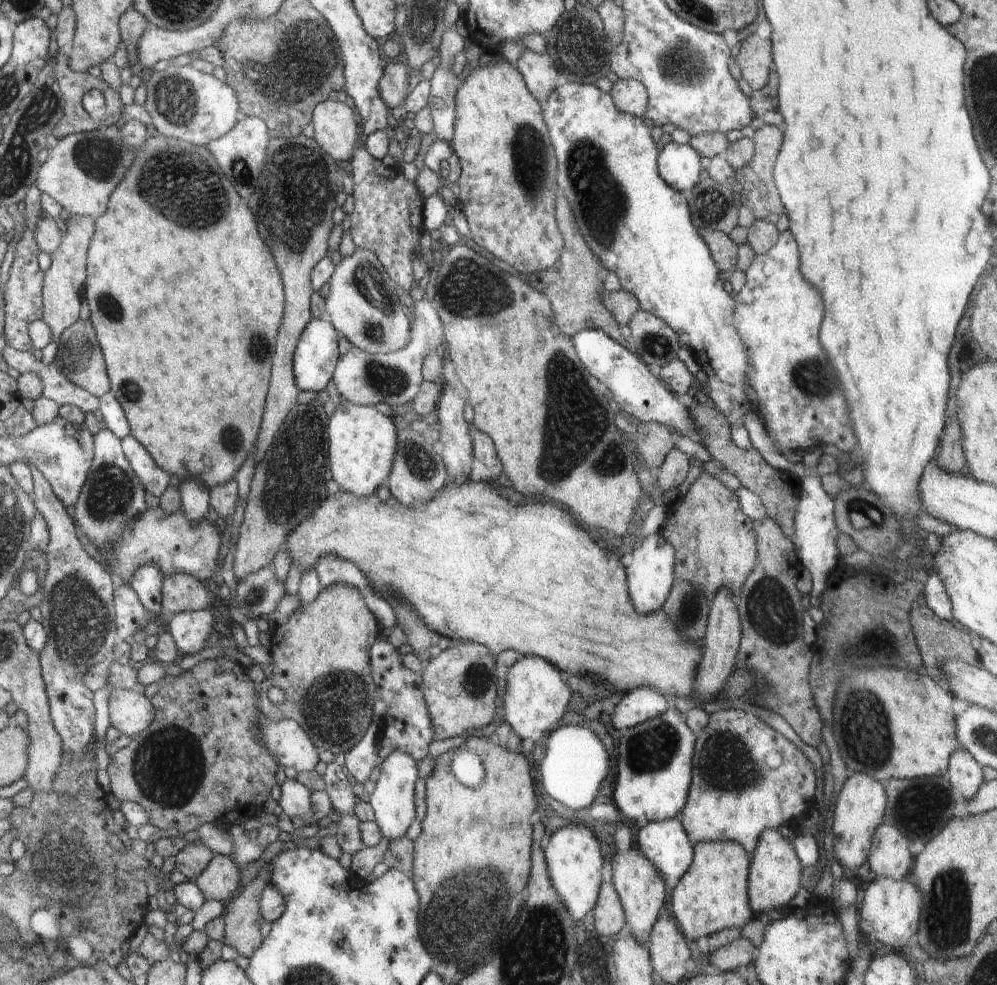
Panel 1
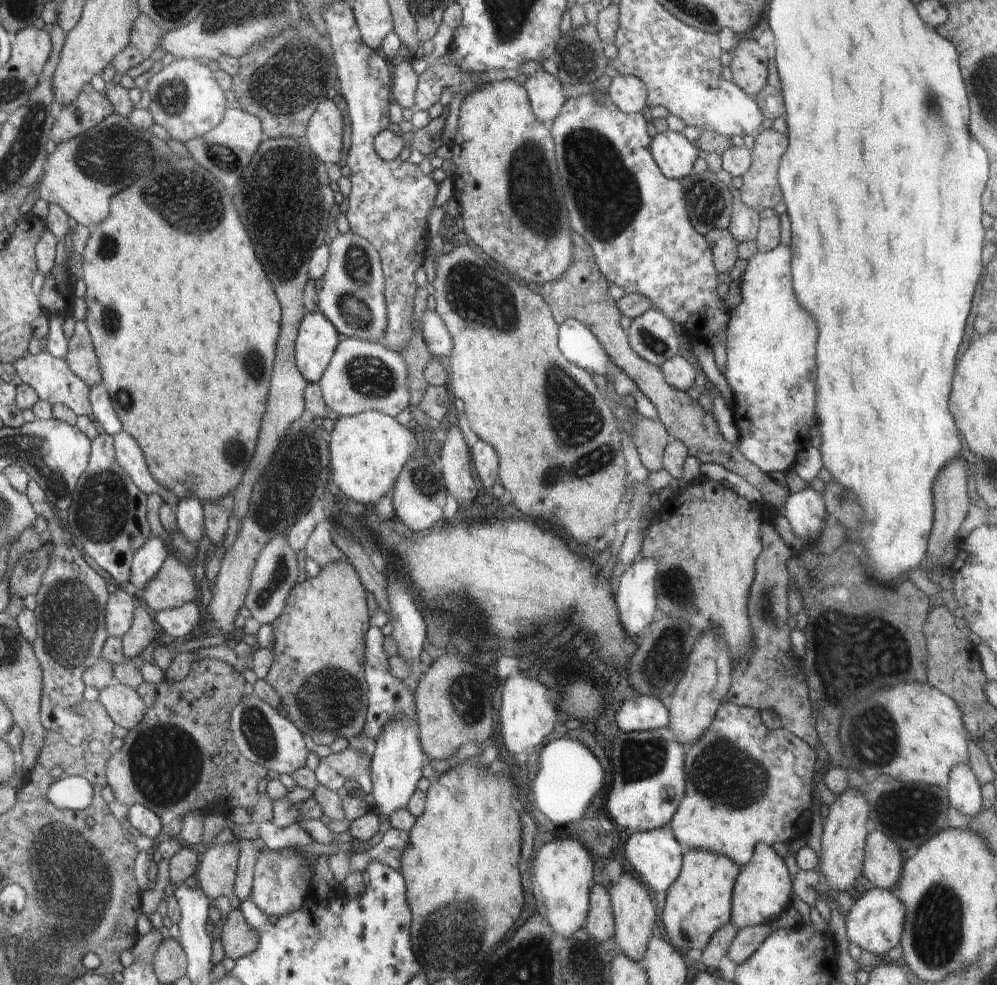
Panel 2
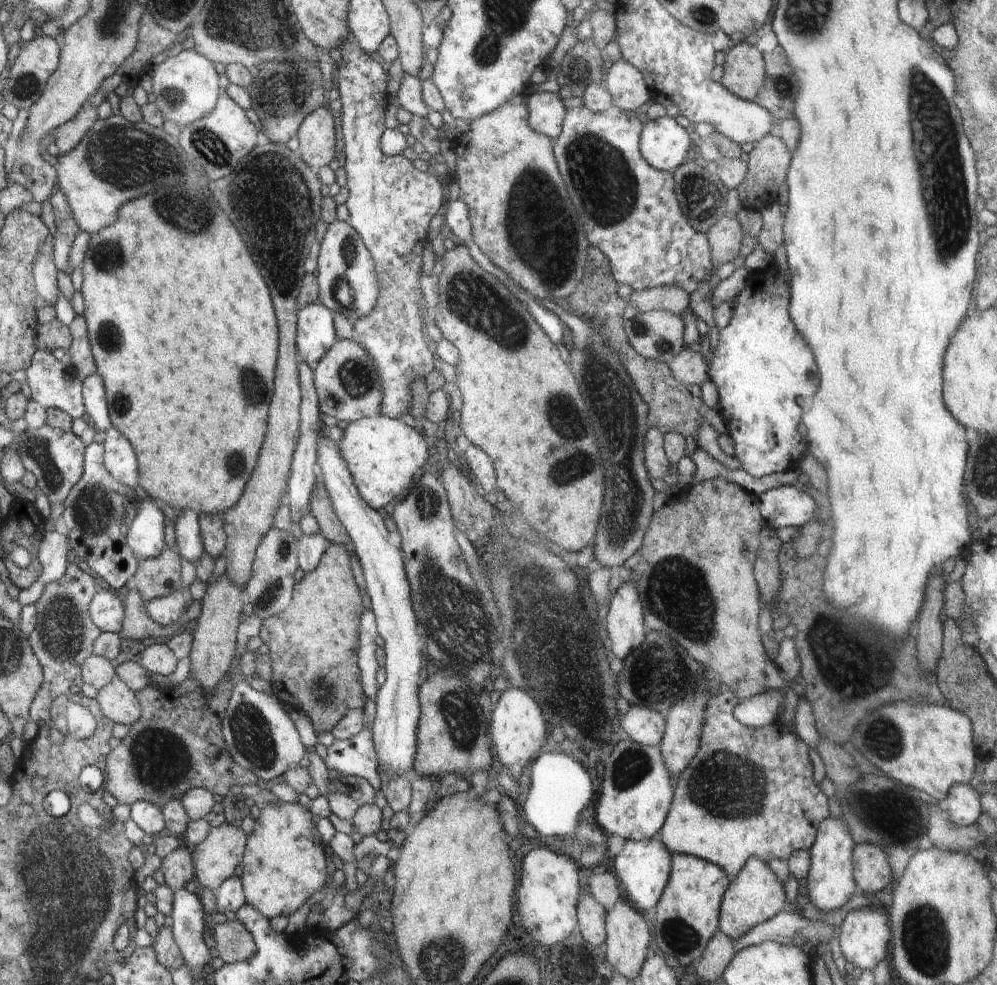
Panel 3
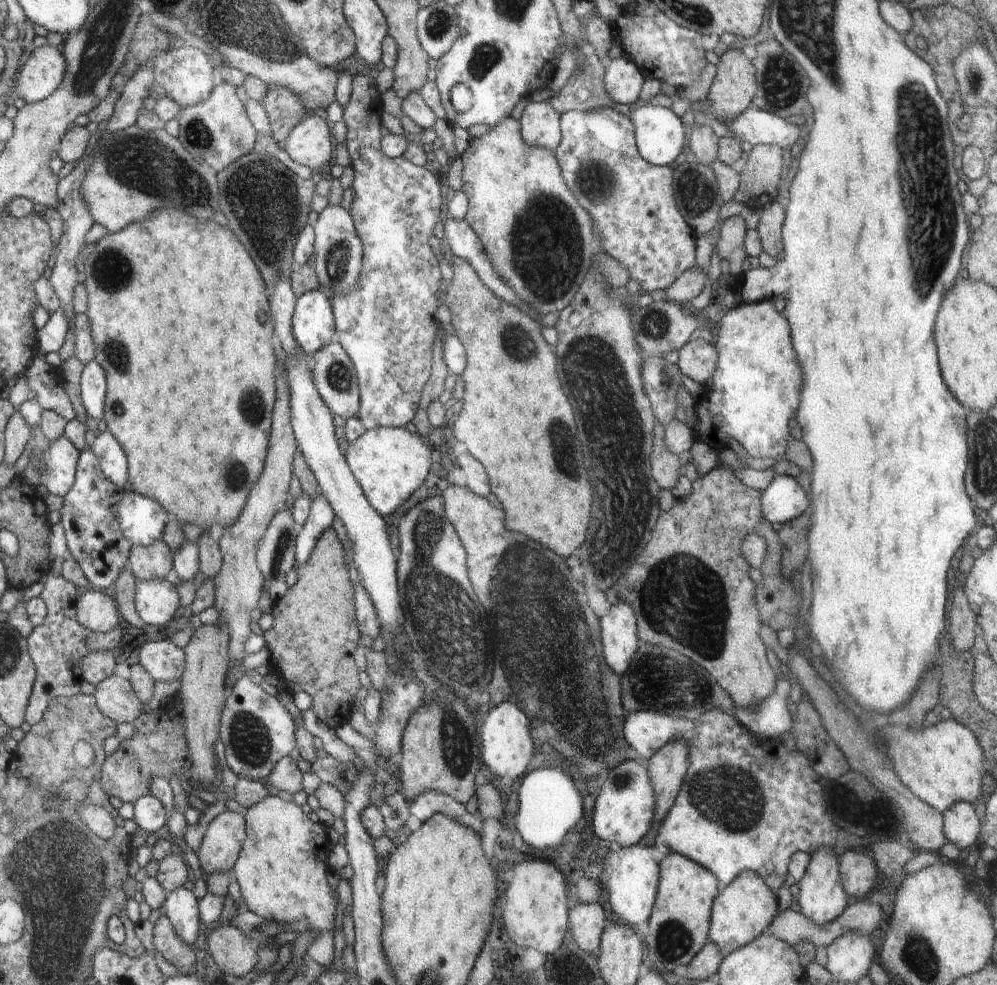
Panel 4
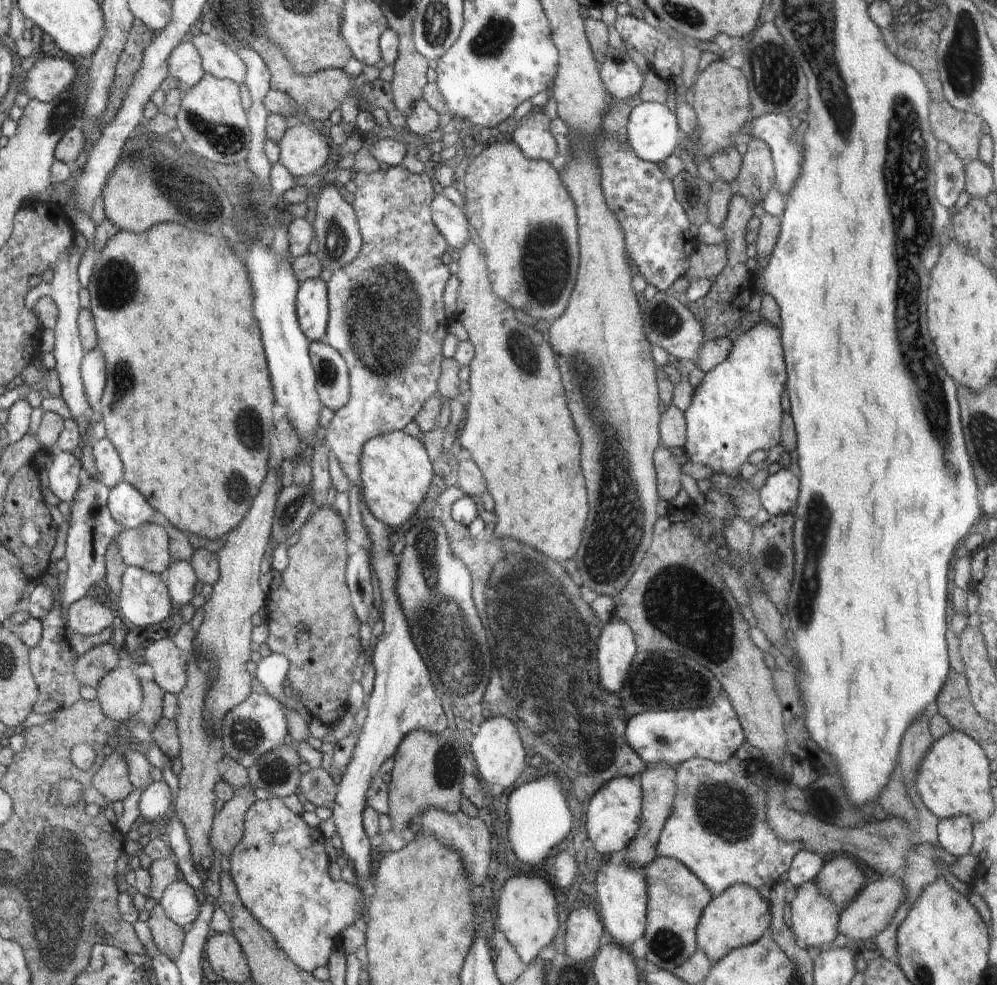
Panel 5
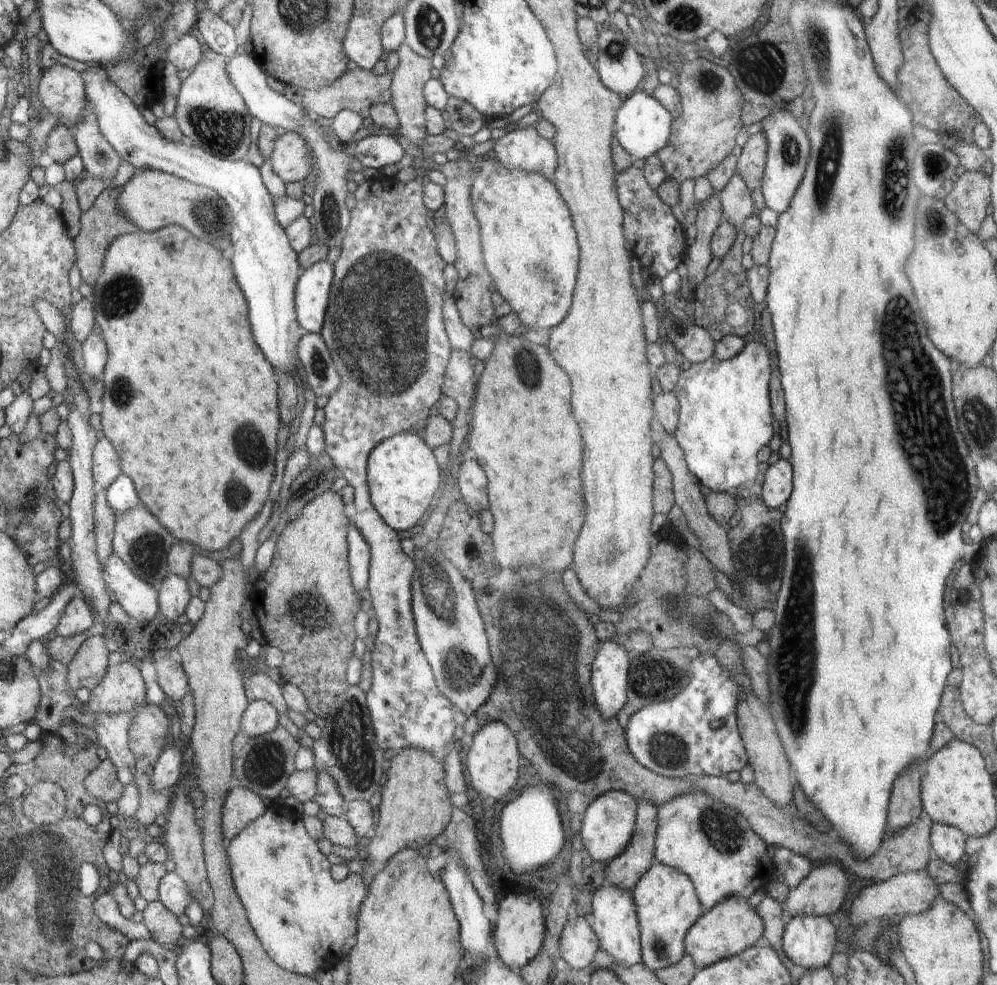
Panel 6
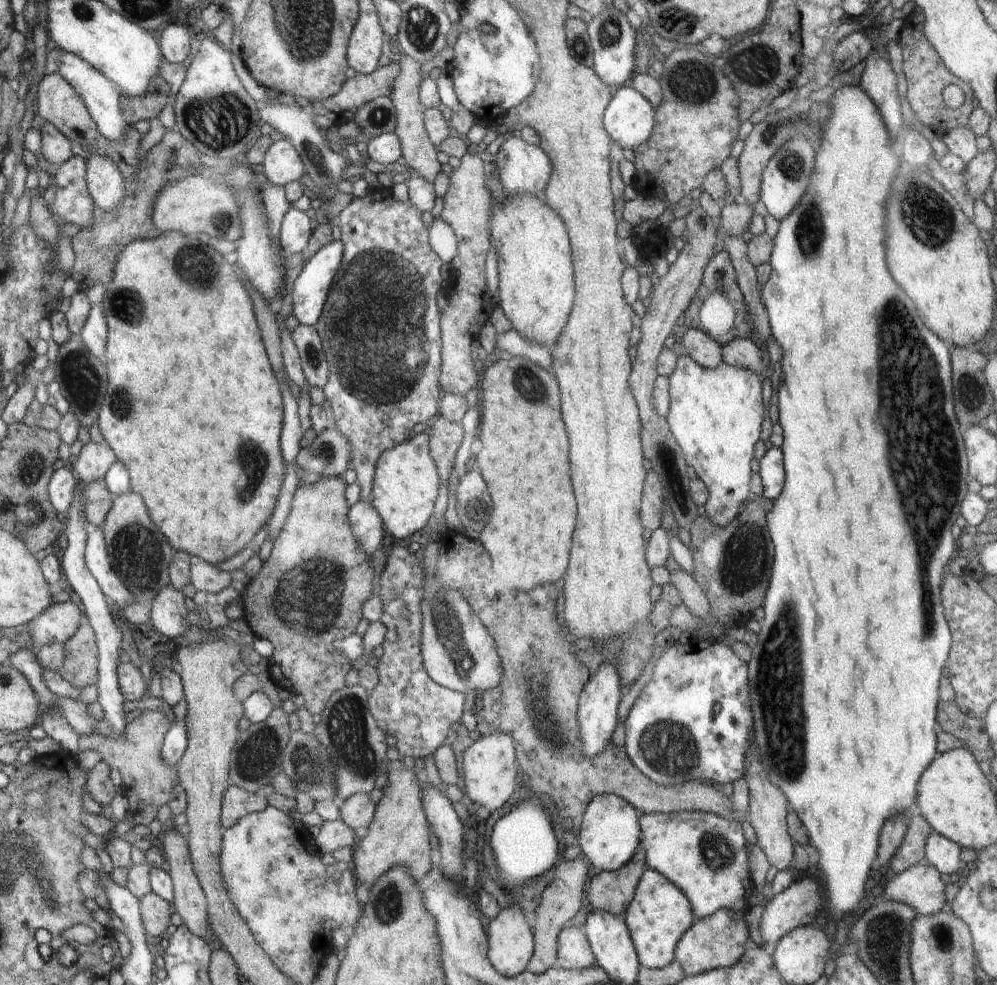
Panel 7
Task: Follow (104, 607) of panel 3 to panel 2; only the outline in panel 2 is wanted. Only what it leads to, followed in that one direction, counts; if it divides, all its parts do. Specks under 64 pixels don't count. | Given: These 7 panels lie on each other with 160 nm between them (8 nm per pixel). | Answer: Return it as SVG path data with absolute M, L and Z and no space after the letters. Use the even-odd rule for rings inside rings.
M123 588L112 592L106 602L106 628L110 637L122 639L131 628L137 601L131 598Z

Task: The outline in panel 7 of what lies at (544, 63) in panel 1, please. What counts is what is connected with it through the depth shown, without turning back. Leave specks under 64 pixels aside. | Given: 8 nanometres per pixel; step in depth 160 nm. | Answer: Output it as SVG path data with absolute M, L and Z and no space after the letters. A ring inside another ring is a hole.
M506 136L495 145L494 156L500 180L508 196L533 194L541 199L552 174L552 163L547 152L540 145L533 145L522 137Z

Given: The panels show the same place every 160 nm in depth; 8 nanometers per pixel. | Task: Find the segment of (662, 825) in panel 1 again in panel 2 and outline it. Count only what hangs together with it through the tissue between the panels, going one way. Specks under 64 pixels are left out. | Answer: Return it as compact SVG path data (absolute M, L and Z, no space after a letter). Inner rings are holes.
M658 828L648 832L634 832L624 846L625 858L630 863L632 874L653 894L667 892L682 870L683 846L668 828Z

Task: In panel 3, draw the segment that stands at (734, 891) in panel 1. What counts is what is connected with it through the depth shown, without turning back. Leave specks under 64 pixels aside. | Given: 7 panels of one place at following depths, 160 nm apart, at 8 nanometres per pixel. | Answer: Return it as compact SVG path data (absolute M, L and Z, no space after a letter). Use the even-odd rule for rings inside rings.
M674 853L671 859L668 884L655 904L654 928L668 940L676 960L686 967L701 956L708 941L719 930L721 902L732 878L717 864L694 855Z

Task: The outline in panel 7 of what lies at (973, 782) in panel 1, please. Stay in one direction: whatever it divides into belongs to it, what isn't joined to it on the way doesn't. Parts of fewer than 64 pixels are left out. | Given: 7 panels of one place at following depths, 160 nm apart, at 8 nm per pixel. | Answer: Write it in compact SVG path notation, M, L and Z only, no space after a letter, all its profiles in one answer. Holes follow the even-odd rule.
M932 832L925 844L925 856L929 864L935 866L940 874L950 875L961 864L959 844L943 837L941 834Z

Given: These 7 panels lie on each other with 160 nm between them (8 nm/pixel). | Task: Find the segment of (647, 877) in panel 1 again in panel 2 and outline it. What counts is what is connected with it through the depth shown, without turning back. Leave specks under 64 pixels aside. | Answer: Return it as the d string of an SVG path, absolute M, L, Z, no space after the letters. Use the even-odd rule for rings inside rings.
M632 872L623 873L616 884L611 884L607 889L612 904L612 916L614 916L614 938L624 956L628 956L634 962L641 962L646 953L651 938L656 931L656 912L652 899L654 895L645 885L635 877Z

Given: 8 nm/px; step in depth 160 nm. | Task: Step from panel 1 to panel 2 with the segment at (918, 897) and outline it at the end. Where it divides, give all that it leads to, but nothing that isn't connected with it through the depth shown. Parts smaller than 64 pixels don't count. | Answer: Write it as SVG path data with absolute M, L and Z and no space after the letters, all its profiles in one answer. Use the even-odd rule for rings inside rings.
M872 888L863 896L855 900L854 905L846 914L846 936L850 943L882 959L884 954L890 952L900 944L902 930L904 930L904 918L906 918L906 906L899 899L897 892Z

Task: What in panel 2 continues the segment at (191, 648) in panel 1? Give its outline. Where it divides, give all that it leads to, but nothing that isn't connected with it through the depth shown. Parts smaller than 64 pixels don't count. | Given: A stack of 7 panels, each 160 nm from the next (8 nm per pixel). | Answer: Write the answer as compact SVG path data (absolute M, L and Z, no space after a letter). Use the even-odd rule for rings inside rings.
M196 602L182 604L179 608L168 608L156 612L155 622L160 626L164 638L171 641L181 641L188 637L188 634L194 630L198 624L198 606Z

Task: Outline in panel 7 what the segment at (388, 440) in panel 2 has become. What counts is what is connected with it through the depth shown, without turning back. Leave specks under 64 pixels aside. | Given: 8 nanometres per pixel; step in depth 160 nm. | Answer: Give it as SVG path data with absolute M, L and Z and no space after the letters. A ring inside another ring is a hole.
M425 432L414 434L412 438L383 452L375 466L371 505L383 521L390 539L407 539L426 526L428 518L432 516L438 486L436 463L431 450L428 450Z

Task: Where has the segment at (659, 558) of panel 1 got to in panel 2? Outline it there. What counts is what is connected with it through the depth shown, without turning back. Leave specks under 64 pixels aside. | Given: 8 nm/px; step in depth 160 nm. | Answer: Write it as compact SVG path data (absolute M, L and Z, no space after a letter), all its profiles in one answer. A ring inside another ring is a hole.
M646 558L627 566L618 580L614 598L618 602L620 620L628 636L636 636L654 620L658 572L658 562L654 558Z

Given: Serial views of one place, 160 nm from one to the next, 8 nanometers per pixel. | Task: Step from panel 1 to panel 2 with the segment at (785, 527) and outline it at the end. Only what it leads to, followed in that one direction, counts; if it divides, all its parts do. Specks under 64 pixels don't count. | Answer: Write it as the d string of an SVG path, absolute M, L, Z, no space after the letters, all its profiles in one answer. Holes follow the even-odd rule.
M572 232L572 262L568 266L568 272L548 284L539 286L540 297L550 306L552 318L557 324L564 322L566 318L578 320L584 328L588 328L596 340L604 346L608 356L614 360L616 366L638 386L638 389L650 400L658 412L659 422L666 428L671 440L681 441L693 456L700 463L720 464L722 468L730 470L733 474L746 480L762 494L765 508L776 508L782 510L786 498L789 496L789 488L780 488L774 480L771 480L768 473L762 472L758 466L748 462L738 445L729 444L720 433L718 422L713 414L705 412L696 399L690 398L686 391L680 391L666 382L661 368L643 360L630 347L627 332L624 332L620 325L622 316L616 306L616 301L608 292L609 281L598 269L592 248L586 240L576 232Z

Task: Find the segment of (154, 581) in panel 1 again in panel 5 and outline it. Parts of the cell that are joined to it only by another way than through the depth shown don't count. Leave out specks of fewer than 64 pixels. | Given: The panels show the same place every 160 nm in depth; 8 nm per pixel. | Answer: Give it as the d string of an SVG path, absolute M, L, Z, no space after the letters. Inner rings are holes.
M126 480L109 489L107 507L112 518L126 529L137 529L154 524L154 508Z

